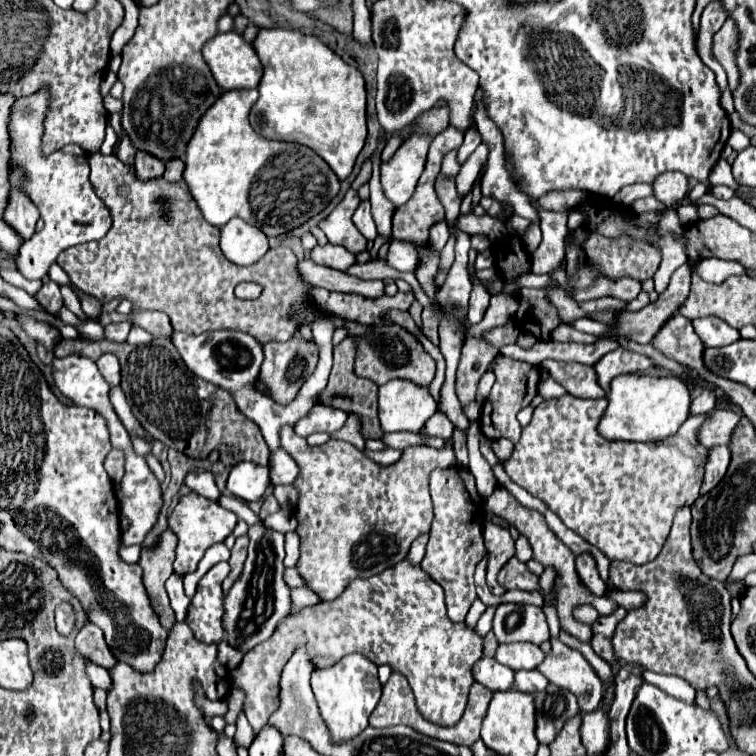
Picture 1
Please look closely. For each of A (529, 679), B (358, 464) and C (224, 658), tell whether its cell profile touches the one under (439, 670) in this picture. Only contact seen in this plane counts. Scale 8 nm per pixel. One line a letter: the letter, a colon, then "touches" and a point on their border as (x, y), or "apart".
A: apart
B: touches (362, 578)
C: touches (238, 663)

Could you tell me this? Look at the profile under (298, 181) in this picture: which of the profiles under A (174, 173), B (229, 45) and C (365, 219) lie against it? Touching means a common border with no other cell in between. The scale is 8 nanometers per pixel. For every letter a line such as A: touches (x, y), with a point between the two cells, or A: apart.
A: touches (183, 170)
B: touches (239, 88)
C: apart

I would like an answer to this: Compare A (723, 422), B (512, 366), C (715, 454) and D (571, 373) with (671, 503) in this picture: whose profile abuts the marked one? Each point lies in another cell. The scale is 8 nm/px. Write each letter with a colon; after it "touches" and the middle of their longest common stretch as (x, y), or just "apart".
A: touches (697, 432)
B: touches (520, 435)
C: touches (702, 471)
D: touches (584, 398)

